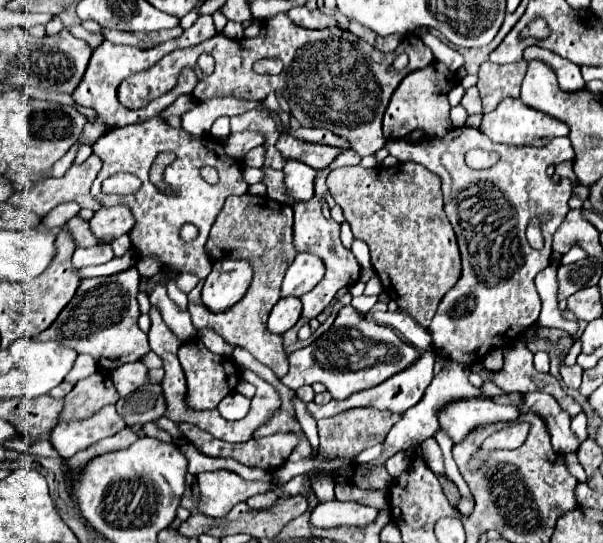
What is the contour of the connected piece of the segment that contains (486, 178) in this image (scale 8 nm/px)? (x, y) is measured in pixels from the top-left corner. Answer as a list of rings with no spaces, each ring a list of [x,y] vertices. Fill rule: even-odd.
[[[452,128],[448,136],[444,138],[426,138],[422,146],[400,146],[396,142],[388,142],[386,150],[396,156],[400,162],[418,162],[424,168],[428,168],[434,174],[442,176],[442,192],[444,192],[444,206],[446,216],[456,232],[460,254],[462,254],[462,276],[458,284],[442,298],[430,326],[428,334],[432,336],[432,346],[436,354],[450,358],[454,362],[460,362],[464,366],[472,366],[472,362],[482,360],[486,352],[492,348],[500,348],[504,344],[512,344],[522,332],[526,332],[540,314],[540,296],[534,286],[534,276],[544,270],[550,264],[552,254],[552,234],[564,220],[568,212],[568,200],[572,196],[572,188],[556,186],[548,174],[548,164],[558,164],[564,160],[574,158],[574,150],[570,146],[568,138],[556,138],[548,146],[534,148],[534,146],[508,146],[508,144],[496,144],[488,136],[484,136],[482,130],[476,128]],[[480,148],[488,152],[500,152],[500,162],[496,162],[490,168],[474,170],[466,164],[466,152]],[[544,214],[552,214],[550,220],[542,222],[542,234],[544,234],[544,248],[534,250],[526,242],[526,228],[532,218],[542,218]]]

